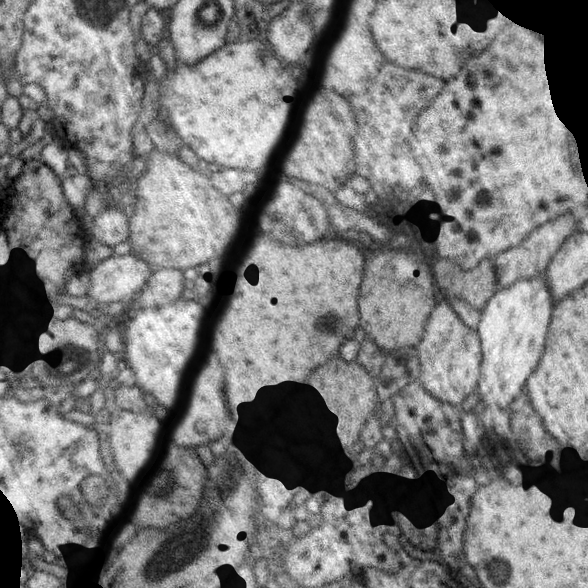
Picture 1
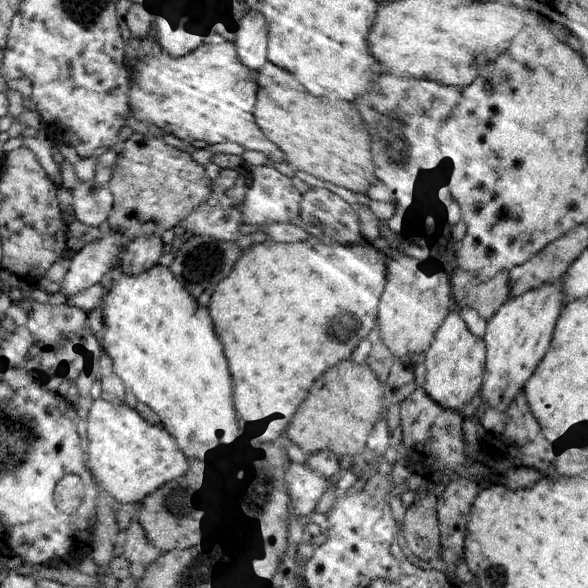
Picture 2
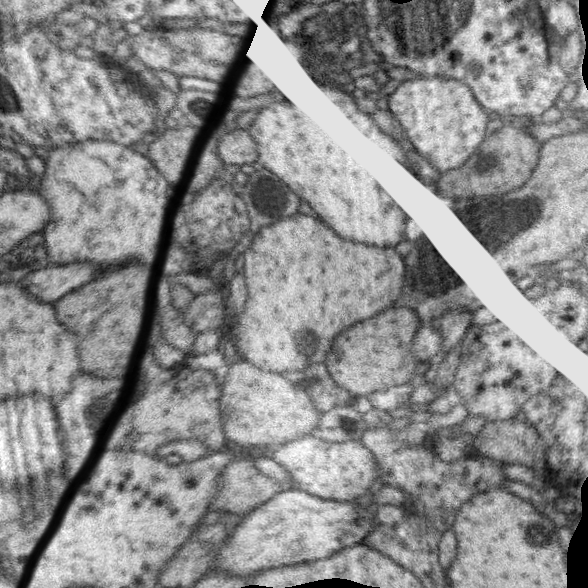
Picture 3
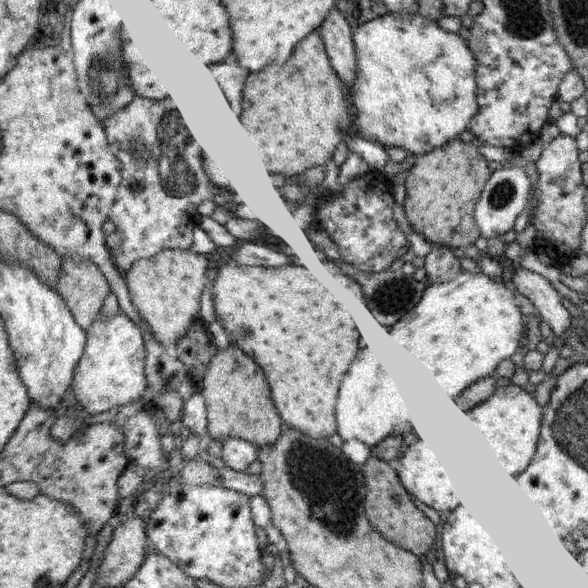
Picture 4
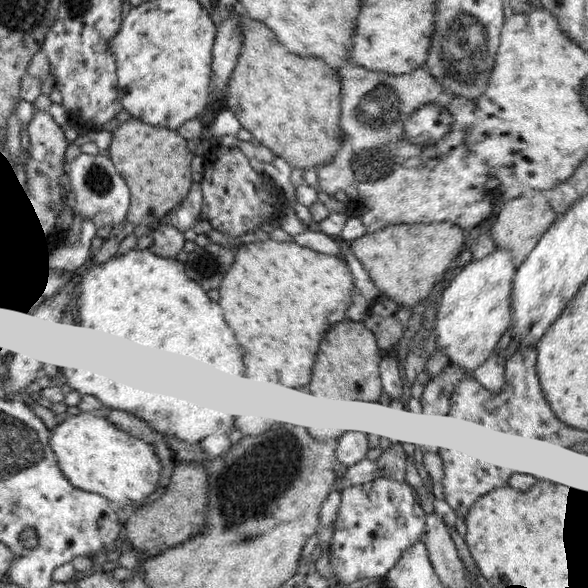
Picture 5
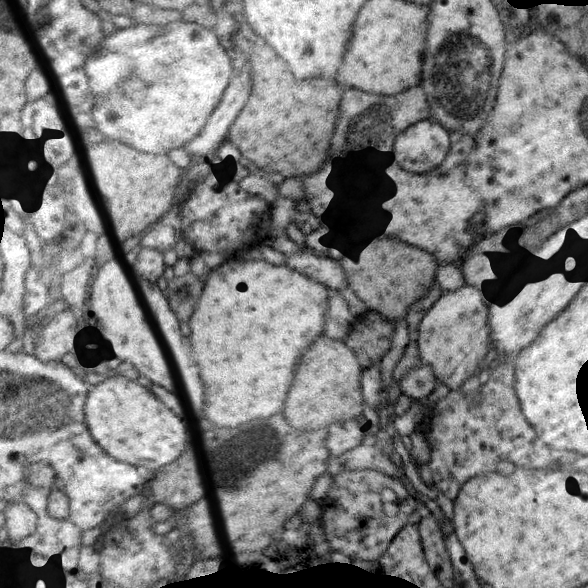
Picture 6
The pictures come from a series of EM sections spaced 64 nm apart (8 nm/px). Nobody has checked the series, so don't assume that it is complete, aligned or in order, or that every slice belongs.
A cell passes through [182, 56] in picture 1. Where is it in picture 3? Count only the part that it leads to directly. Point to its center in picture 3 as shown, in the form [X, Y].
[20, 213]

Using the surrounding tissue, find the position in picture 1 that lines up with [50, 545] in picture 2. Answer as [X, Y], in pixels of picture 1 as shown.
[81, 539]

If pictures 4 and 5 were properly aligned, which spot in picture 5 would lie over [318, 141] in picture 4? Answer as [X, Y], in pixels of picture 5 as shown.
[263, 127]

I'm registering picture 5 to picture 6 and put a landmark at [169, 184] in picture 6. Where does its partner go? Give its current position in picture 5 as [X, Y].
[185, 161]

